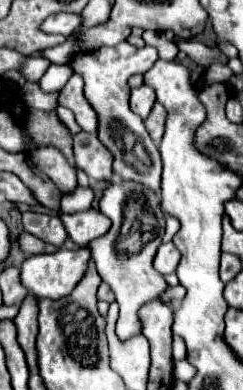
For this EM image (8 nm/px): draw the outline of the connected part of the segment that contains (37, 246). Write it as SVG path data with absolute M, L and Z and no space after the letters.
M21 232L19 238L17 238L17 242L19 242L21 250L27 250L29 254L45 254L45 252L55 252L57 250L55 246L51 246L47 242L41 242L39 238L31 236L29 232Z

